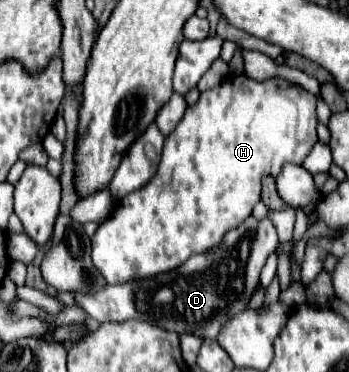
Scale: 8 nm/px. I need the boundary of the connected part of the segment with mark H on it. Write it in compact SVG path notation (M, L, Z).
M237 75L201 93L197 105L185 111L181 123L165 139L157 175L143 189L123 197L111 217L99 223L91 237L91 261L109 285L119 285L129 279L147 279L163 271L173 271L191 255L215 247L227 231L251 215L253 205L261 199L263 173L277 175L283 163L301 165L317 143L315 127L315 95L279 77L259 83L245 75Z

